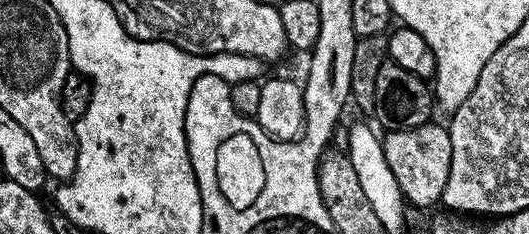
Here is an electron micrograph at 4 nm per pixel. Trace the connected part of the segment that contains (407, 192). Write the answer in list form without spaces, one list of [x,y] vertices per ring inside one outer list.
[[[430,123],[418,129],[394,129],[383,137],[383,151],[387,155],[387,167],[395,174],[395,183],[399,183],[401,194],[410,206],[418,205],[425,209],[428,205],[437,205],[443,195],[443,187],[447,187],[447,171],[451,171],[451,139],[448,128],[444,124]]]

